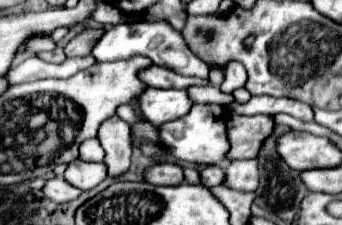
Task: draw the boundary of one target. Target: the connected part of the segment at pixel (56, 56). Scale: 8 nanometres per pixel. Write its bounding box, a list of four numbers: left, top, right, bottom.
[36,47,66,63]

